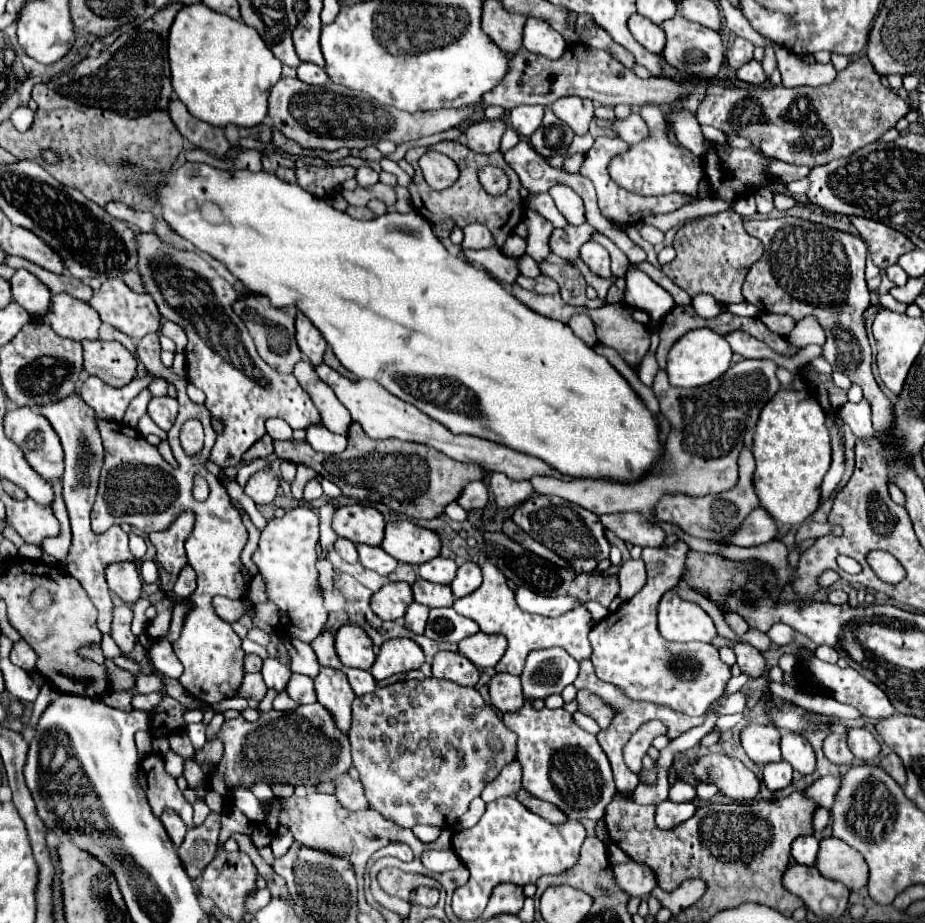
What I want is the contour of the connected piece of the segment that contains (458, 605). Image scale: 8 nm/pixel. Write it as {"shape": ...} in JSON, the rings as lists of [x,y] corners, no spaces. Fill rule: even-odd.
{"shape":[[[483,562],[481,564],[481,572],[483,572],[483,584],[469,596],[457,598],[453,608],[455,612],[459,612],[461,616],[471,618],[473,622],[479,624],[481,632],[487,634],[503,634],[509,642],[509,648],[503,656],[503,660],[495,666],[497,672],[509,672],[509,674],[521,674],[525,658],[531,650],[539,650],[539,648],[551,648],[551,646],[561,646],[565,648],[577,662],[591,658],[591,644],[589,644],[589,630],[591,630],[591,614],[585,606],[577,606],[575,610],[569,610],[567,614],[561,614],[559,618],[547,618],[547,616],[539,616],[539,614],[529,614],[523,612],[513,596],[513,590],[507,586],[507,578],[503,578],[501,570],[491,564],[491,562]]]}

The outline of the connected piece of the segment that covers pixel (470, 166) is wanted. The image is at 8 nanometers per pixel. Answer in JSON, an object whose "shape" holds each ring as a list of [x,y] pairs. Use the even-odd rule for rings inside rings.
{"shape":[[[439,142],[435,146],[429,146],[429,148],[411,148],[407,154],[405,154],[405,160],[415,168],[415,176],[413,176],[413,182],[409,186],[409,192],[411,192],[411,206],[417,214],[421,214],[423,218],[427,218],[431,224],[439,224],[439,222],[445,222],[445,220],[453,220],[455,226],[459,228],[465,228],[467,224],[471,222],[479,222],[483,226],[489,228],[489,232],[493,234],[495,238],[495,244],[497,246],[503,246],[505,238],[515,230],[515,226],[523,220],[523,212],[525,212],[525,206],[521,202],[521,196],[519,196],[519,178],[515,171],[503,160],[503,154],[501,152],[495,152],[495,154],[475,154],[473,150],[467,150],[467,146],[459,144],[459,142]],[[427,150],[437,150],[449,158],[453,158],[459,168],[461,168],[461,176],[459,180],[451,186],[451,190],[441,190],[441,192],[435,192],[427,186],[427,182],[423,180],[423,174],[419,170],[419,156],[423,156]],[[483,166],[497,166],[501,168],[509,176],[509,188],[505,194],[499,194],[499,196],[493,196],[489,194],[481,182],[479,182],[479,168]]]}

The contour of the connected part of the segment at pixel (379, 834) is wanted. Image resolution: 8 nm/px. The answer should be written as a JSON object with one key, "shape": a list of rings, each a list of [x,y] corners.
{"shape":[[[315,792],[307,794],[303,798],[291,796],[291,802],[287,802],[287,798],[285,800],[273,798],[271,802],[265,802],[263,806],[265,806],[265,812],[267,812],[265,824],[267,824],[271,834],[277,834],[277,826],[281,826],[281,828],[291,830],[295,840],[305,844],[305,846],[319,848],[319,850],[325,850],[325,852],[333,852],[333,854],[339,854],[339,856],[347,856],[353,862],[353,868],[355,868],[355,874],[357,874],[359,882],[363,882],[363,872],[365,872],[367,860],[379,848],[389,846],[389,842],[407,844],[415,852],[415,860],[406,863],[406,869],[402,870],[411,873],[428,874],[428,870],[421,864],[421,854],[423,854],[423,850],[431,850],[433,843],[425,844],[425,842],[421,842],[411,830],[401,828],[395,822],[383,818],[383,814],[379,814],[373,808],[351,812],[351,810],[345,810],[337,802],[335,796],[331,796],[331,794],[315,794]]]}

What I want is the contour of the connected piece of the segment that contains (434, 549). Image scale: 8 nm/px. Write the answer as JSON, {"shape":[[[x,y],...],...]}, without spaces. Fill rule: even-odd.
{"shape":[[[397,520],[387,522],[381,548],[399,562],[419,566],[439,556],[441,542],[433,530],[415,526],[409,520]]]}

